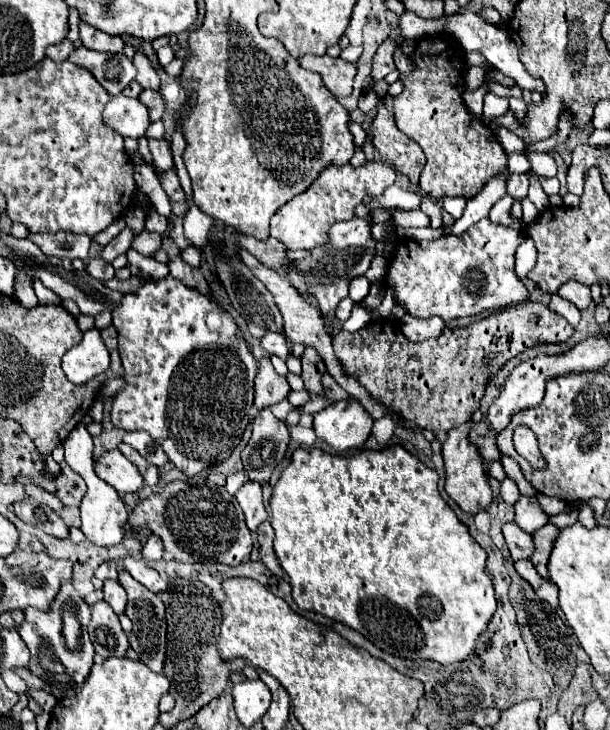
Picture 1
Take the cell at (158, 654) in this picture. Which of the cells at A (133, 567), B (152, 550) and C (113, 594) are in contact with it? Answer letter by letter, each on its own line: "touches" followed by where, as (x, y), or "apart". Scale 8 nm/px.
A: touches (139, 582)
B: apart
C: touches (125, 592)

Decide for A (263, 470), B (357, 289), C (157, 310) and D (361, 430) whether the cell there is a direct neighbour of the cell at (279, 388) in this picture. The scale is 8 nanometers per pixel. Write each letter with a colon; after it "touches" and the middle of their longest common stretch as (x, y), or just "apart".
A: touches (261, 409)
B: apart
C: touches (254, 386)
D: apart

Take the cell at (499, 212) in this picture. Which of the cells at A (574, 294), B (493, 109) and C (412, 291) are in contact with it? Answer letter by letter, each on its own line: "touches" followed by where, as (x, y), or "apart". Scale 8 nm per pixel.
A: apart
B: apart
C: touches (501, 225)

